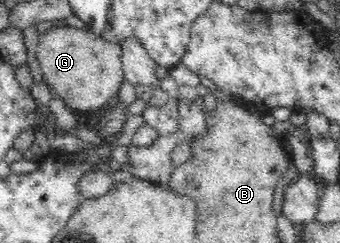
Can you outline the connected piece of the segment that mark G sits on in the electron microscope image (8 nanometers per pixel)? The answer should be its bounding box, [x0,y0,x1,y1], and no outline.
[36,27,124,110]

